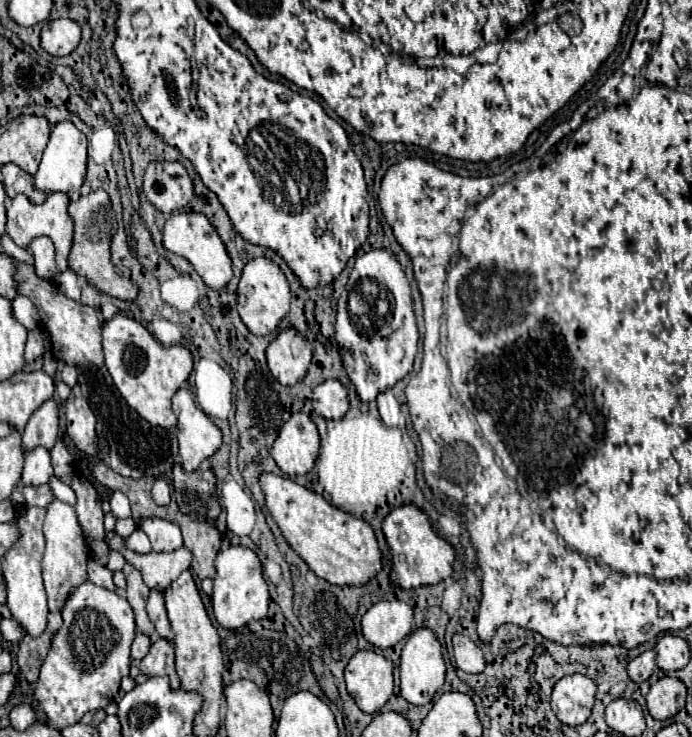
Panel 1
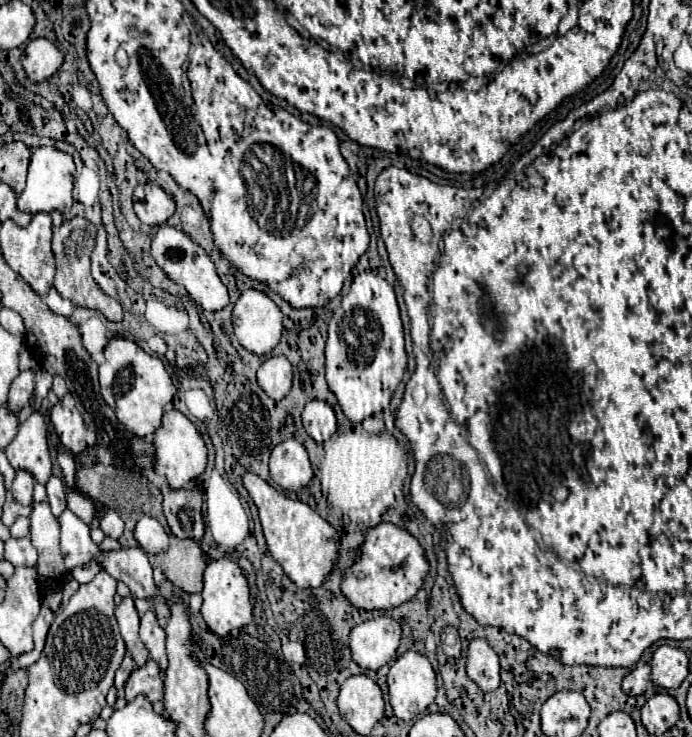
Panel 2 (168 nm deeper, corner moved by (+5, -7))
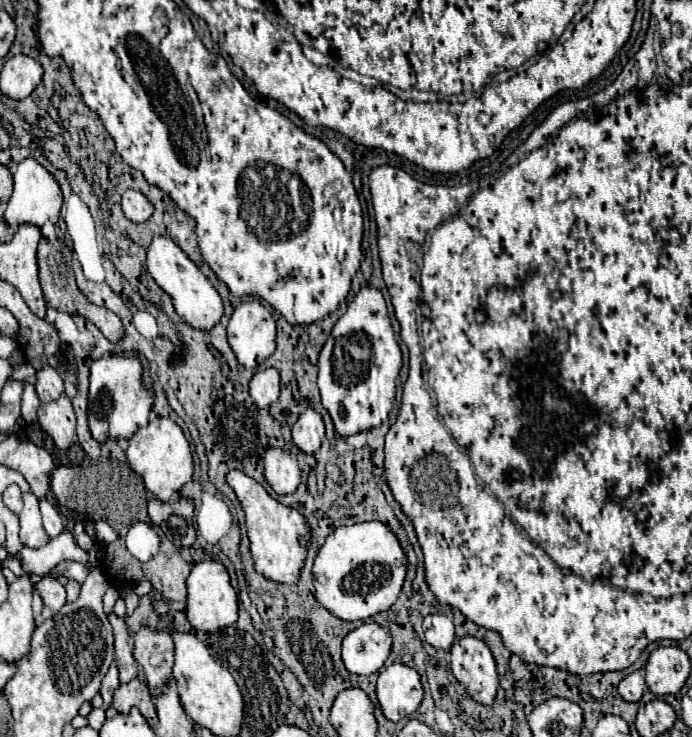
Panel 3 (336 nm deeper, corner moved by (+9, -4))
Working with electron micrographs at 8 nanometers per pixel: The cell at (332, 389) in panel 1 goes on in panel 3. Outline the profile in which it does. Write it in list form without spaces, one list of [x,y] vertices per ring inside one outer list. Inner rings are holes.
[[[307,409],[305,413],[299,415],[291,433],[293,433],[293,445],[299,451],[303,451],[305,455],[315,453],[321,447],[321,441],[325,439],[325,425],[321,415],[315,409]]]

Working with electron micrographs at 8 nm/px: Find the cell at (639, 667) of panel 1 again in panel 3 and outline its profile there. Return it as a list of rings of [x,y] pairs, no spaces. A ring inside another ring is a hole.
[[[645,669],[633,671],[631,675],[627,675],[621,685],[619,685],[619,695],[629,701],[629,703],[637,703],[641,701],[645,693]]]

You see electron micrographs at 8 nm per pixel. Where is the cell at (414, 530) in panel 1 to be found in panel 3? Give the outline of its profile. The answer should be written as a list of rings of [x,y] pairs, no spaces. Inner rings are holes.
[[[379,521],[369,523],[357,523],[357,525],[343,525],[337,527],[333,533],[327,535],[325,543],[319,547],[315,561],[313,561],[313,587],[315,587],[315,599],[321,607],[325,607],[329,613],[343,621],[365,621],[373,617],[375,613],[387,611],[399,597],[403,581],[405,581],[405,569],[407,569],[407,557],[401,549],[397,537]]]

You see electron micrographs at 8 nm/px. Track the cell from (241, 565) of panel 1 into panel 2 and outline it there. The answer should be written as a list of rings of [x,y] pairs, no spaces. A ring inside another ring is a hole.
[[[227,558],[209,562],[207,568],[205,568],[203,584],[205,586],[203,586],[201,614],[203,614],[203,620],[213,634],[227,636],[227,634],[231,634],[231,630],[239,630],[253,620],[253,604],[251,604],[249,582],[243,576],[243,570],[239,568],[237,562],[227,560]]]

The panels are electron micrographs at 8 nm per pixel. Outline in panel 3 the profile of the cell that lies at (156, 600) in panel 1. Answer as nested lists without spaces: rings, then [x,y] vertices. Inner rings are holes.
[[[141,629],[135,635],[133,657],[137,659],[145,681],[151,687],[165,689],[173,669],[173,639],[169,633]]]

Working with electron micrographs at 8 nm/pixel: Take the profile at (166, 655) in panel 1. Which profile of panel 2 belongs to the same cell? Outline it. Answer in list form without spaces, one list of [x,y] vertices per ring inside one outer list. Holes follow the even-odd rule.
[[[147,660],[145,666],[135,668],[131,672],[131,676],[129,676],[127,684],[125,684],[125,698],[127,698],[127,702],[131,702],[137,694],[145,694],[151,700],[151,704],[153,704],[157,714],[165,712],[163,678],[161,678],[159,664],[155,660]]]

